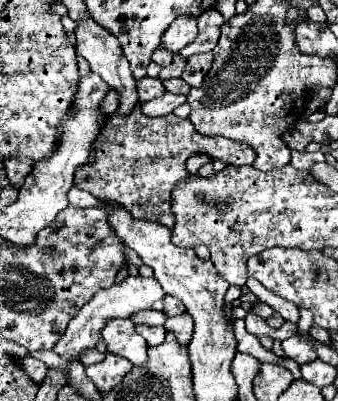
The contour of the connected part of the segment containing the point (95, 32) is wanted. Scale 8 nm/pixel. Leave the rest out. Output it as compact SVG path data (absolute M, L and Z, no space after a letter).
M91 16L83 18L77 22L77 28L75 28L75 36L77 36L77 54L81 54L93 72L97 72L113 90L119 90L121 94L121 102L119 102L119 110L117 112L131 112L131 108L135 106L137 102L137 96L135 96L135 78L131 76L131 68L127 64L127 58L123 56L123 48L119 48L119 40L115 40L115 36L111 32L107 32L107 28L103 28L101 24L97 24Z

